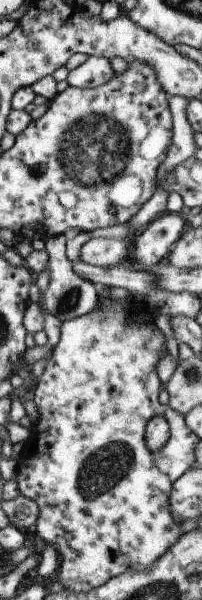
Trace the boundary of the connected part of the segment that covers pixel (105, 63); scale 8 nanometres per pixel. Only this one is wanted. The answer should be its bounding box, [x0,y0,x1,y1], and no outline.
[67,56,114,88]

